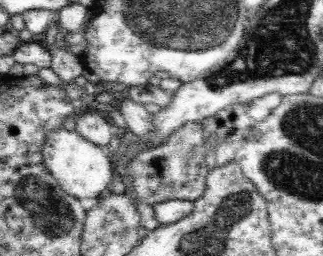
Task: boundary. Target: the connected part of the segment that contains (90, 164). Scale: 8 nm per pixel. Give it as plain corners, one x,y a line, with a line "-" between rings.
64,127
60,128
60,130
50,131
44,139
41,153
43,154
43,161
49,173
58,181
62,190
66,191
68,195
76,197
78,200
84,200
84,198
98,198
112,179
112,167
107,150
87,141
76,131
68,132

